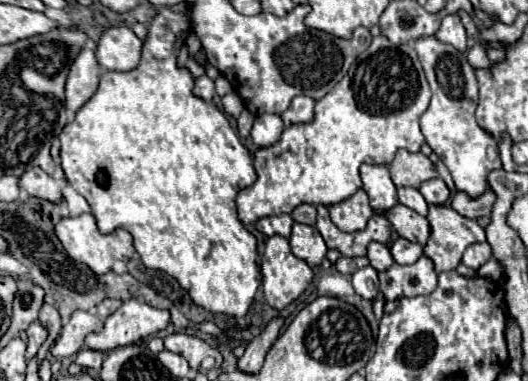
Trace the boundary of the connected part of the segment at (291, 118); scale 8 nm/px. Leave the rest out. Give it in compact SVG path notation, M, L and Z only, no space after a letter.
M296 96L292 100L292 104L288 106L288 110L284 110L280 114L284 126L292 126L298 122L310 122L314 116L314 104L316 104L316 100L310 96Z

